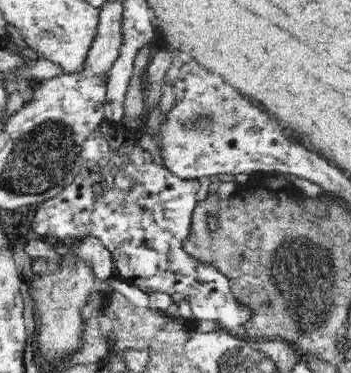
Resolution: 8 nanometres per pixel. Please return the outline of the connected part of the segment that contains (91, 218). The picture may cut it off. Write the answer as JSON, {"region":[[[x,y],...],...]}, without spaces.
{"region":[[[103,124],[103,126],[99,126],[99,129],[90,131],[84,140],[85,143],[82,143],[81,151],[82,169],[78,179],[72,185],[65,187],[65,189],[63,189],[63,191],[61,191],[61,193],[59,193],[56,197],[53,197],[53,199],[38,205],[37,213],[35,214],[35,217],[33,217],[32,221],[32,229],[40,236],[55,236],[61,240],[65,238],[78,238],[80,236],[85,237],[85,235],[89,235],[89,233],[92,233],[92,235],[97,235],[103,241],[103,243],[105,243],[107,249],[115,253],[115,258],[117,258],[117,266],[119,266],[119,274],[121,274],[122,279],[133,283],[135,286],[143,289],[143,291],[146,291],[148,294],[151,294],[150,291],[165,292],[170,296],[173,293],[181,293],[190,301],[193,316],[196,320],[212,319],[213,321],[217,321],[219,319],[223,327],[226,327],[230,333],[244,333],[247,325],[249,325],[249,323],[251,323],[251,321],[253,321],[253,319],[255,319],[258,315],[256,310],[252,309],[247,303],[241,303],[237,300],[232,292],[232,288],[230,287],[229,278],[226,275],[223,275],[223,273],[217,269],[217,266],[195,258],[193,254],[186,250],[186,242],[189,242],[194,235],[193,216],[196,215],[197,210],[197,193],[199,193],[201,185],[199,181],[180,179],[167,168],[160,168],[157,164],[155,164],[154,159],[147,150],[133,143],[133,135],[131,135],[131,131],[123,129],[121,125],[119,125],[119,127],[104,127]]]}

